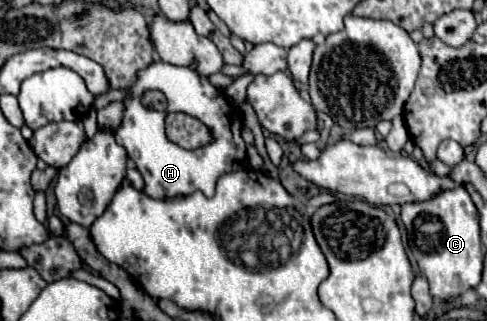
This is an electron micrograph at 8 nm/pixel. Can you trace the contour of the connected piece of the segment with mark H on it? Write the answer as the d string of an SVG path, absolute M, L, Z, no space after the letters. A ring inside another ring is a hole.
M162 60L142 68L134 84L126 88L124 114L120 126L114 130L116 142L126 150L128 158L140 170L146 186L144 192L152 198L174 198L188 196L196 190L204 192L208 198L214 196L214 186L220 174L234 170L246 158L246 142L242 140L242 120L238 106L230 104L226 94L214 88L208 76L200 76L196 62L190 66L174 66ZM146 90L160 90L168 98L168 110L182 110L214 130L214 144L198 150L184 150L178 144L170 142L164 134L164 112L146 110L140 104L140 96Z

